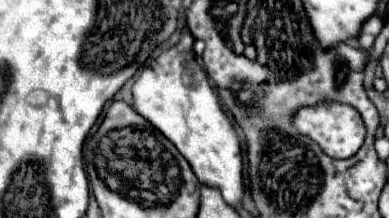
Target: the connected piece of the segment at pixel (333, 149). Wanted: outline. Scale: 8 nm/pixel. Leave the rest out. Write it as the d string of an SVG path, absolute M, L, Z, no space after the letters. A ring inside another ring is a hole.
M320 101L316 105L298 107L298 111L292 113L292 125L306 137L310 137L314 143L320 145L320 149L330 155L332 159L348 159L352 157L366 139L366 125L362 121L362 115L358 109L346 103L338 101Z

